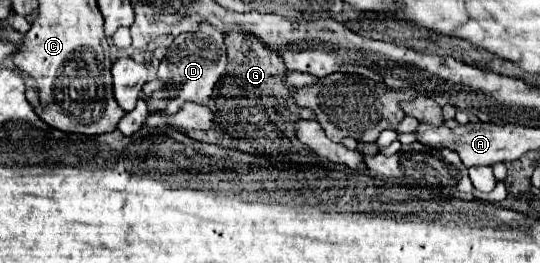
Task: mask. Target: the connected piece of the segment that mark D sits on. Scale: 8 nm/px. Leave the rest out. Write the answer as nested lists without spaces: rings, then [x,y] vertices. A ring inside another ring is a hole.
[[[201,21],[195,33],[179,33],[167,49],[165,61],[161,61],[157,77],[165,81],[165,87],[155,91],[147,99],[149,109],[167,109],[167,113],[175,113],[179,105],[185,101],[207,103],[213,85],[225,73],[225,41],[223,33],[213,27],[209,21]]]

